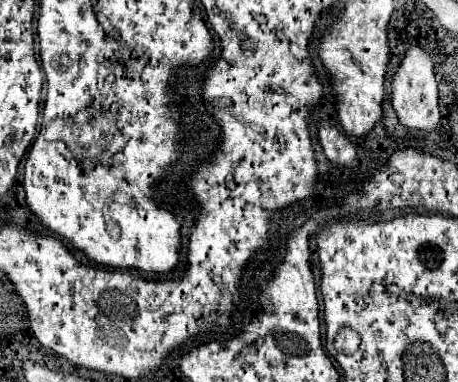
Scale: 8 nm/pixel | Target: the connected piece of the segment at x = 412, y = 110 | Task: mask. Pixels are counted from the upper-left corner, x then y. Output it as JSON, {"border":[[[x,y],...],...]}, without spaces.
{"border":[[[410,47],[392,79],[392,105],[404,129],[412,131],[434,131],[440,127],[440,109],[438,109],[438,85],[434,79],[434,65],[430,57],[420,47]]]}

